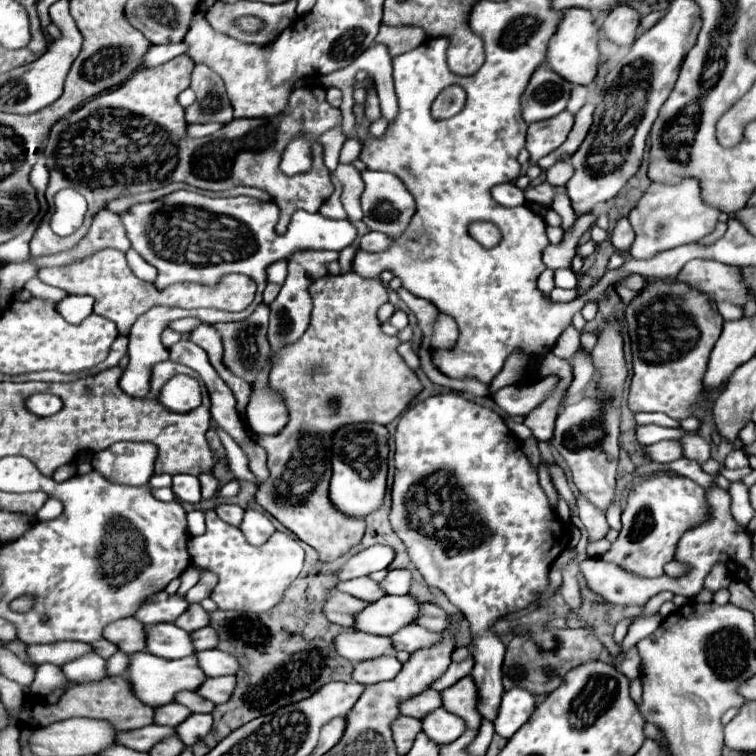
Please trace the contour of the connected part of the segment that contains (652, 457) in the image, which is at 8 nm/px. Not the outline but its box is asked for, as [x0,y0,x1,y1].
[643,441,683,463]

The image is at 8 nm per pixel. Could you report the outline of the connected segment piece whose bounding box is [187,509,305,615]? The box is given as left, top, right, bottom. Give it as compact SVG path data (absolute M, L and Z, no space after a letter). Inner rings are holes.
M213 509L207 511L205 517L207 531L199 537L191 537L187 551L193 565L209 569L219 577L211 599L219 605L219 609L231 609L245 615L258 615L275 607L283 599L285 589L303 569L305 553L301 543L287 532L275 531L267 543L255 547L247 543L239 527L221 521Z

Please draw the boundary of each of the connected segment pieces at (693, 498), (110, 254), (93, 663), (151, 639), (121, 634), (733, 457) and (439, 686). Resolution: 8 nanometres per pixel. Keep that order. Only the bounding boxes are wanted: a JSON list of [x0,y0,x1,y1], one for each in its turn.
[[601,475,707,577],[37,249,158,333],[61,653,107,683],[147,623,195,659],[103,617,145,655],[725,449,749,469],[433,657,473,691]]

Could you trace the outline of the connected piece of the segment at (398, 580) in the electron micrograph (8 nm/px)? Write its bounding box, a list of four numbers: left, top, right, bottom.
[381,569,411,595]

